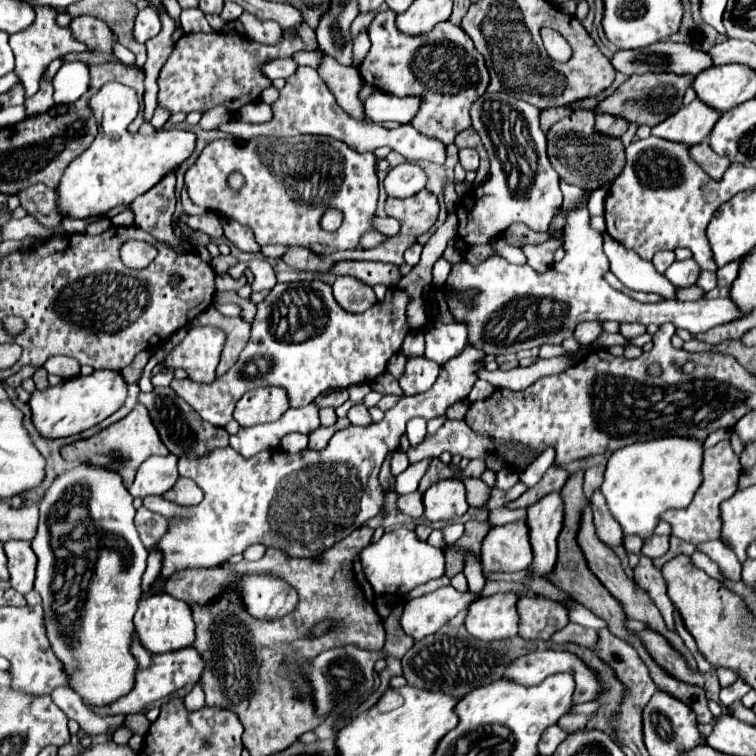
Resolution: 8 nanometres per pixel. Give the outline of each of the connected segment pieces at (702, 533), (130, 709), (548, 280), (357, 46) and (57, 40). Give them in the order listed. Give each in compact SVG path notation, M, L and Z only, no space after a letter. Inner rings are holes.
M721 441L715 447L705 449L701 473L703 473L703 483L699 485L693 501L685 509L669 509L669 513L665 513L665 517L663 517L663 521L671 523L673 535L677 535L693 545L699 545L699 543L705 543L711 539L719 539L719 531L721 531L719 503L729 499L737 491L737 479L741 473L741 465L739 465L739 457L733 453L729 441Z
M133 633L133 641L131 641L131 651L133 657L137 659L137 673L135 673L135 687L121 697L119 701L113 701L111 705L105 707L93 707L87 705L95 715L99 717L109 717L109 715L129 715L129 713L145 713L149 709L149 705L153 705L155 701L161 701L165 697L169 697L171 693L183 689L185 685L195 685L201 677L201 669L203 669L203 661L199 657L199 653L193 647L185 647L179 651L169 651L169 653L161 653L161 655L153 655L149 653L143 643L139 641L139 635Z
M563 179L561 191L565 197L563 207L567 211L567 237L563 245L565 257L559 263L553 263L545 273L537 273L529 265L513 265L499 255L491 255L479 265L471 265L467 259L453 265L449 279L445 281L447 305L455 321L467 325L469 343L473 347L487 355L509 355L523 349L541 347L545 343L559 345L563 339L571 337L573 329L583 321L637 321L641 325L673 323L677 329L687 329L689 333L697 335L743 315L737 311L731 299L639 303L633 297L615 291L605 281L609 261L603 253L601 233L589 227L587 205L577 209L577 201L583 197L583 191ZM469 289L477 289L477 293L465 305L461 295Z
M361 31L361 33L357 35L357 39L353 41L353 63L351 63L351 65L353 65L355 69L359 69L359 65L363 63L363 59L365 59L369 47L371 47L371 43L369 43L369 37L367 37L367 31Z
M35 7L35 21L27 29L9 37L9 45L15 53L15 73L23 81L25 97L33 97L39 91L39 79L53 59L59 59L61 55L65 55L69 51L79 51L79 53L87 51L85 45L81 45L79 41L73 39L69 29L59 27L55 23L55 15L57 15L57 11L53 7Z

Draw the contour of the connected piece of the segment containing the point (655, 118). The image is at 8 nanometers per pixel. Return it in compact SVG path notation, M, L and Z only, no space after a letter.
M645 73L645 75L631 75L615 93L605 97L603 101L597 103L595 113L605 113L613 117L621 117L627 123L637 123L637 125L649 125L655 127L665 117L677 113L681 107L685 89L691 85L693 77L677 77L673 73Z

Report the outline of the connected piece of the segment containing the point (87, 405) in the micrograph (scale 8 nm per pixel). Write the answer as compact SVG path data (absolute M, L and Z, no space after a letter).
M95 371L89 377L65 379L55 387L47 387L45 391L35 391L29 399L31 419L35 429L43 439L59 439L77 435L85 429L99 425L103 419L113 415L127 397L127 383L121 379L117 371Z

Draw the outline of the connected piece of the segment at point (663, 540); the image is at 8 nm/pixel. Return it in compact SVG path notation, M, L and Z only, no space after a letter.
M653 535L651 540L644 542L641 554L652 559L664 555L669 549L670 537L666 535Z

